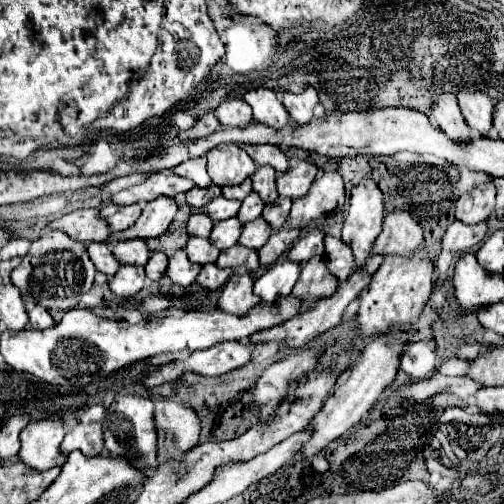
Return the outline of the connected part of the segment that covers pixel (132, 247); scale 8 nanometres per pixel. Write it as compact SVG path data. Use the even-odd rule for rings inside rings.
M143 239L109 243L109 249L121 265L145 265L151 257L151 251L147 249L147 243Z

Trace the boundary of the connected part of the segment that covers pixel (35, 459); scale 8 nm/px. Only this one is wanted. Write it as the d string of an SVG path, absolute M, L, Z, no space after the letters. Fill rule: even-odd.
M43 419L27 423L27 427L21 431L21 451L17 455L19 461L37 471L61 467L67 459L59 451L63 435L65 431L61 419Z

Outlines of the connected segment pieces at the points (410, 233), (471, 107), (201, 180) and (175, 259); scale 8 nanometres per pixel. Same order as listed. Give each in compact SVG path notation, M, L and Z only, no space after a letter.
M389 213L385 215L383 231L373 245L373 253L411 257L421 243L423 231L417 219L407 217L407 213Z
M461 89L457 93L457 99L467 125L481 137L493 137L489 135L489 131L493 129L493 101L485 93L469 89Z
M197 157L197 159L191 159L187 163L181 163L179 167L173 169L173 173L193 179L199 187L211 187L213 185L211 177L207 175L207 159L205 157Z
M179 249L179 251L175 251L175 253L171 255L171 259L169 259L167 277L171 279L173 285L189 287L189 285L195 281L195 277L199 275L199 271L201 271L201 267L195 265L195 263L191 263L191 261L187 259L187 253L185 253L183 249Z

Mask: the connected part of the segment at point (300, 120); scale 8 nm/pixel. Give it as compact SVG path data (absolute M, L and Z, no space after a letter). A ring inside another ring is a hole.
M305 87L305 91L297 95L289 91L283 95L283 105L297 125L305 125L313 119L313 109L317 103L319 103L319 97L313 87Z

